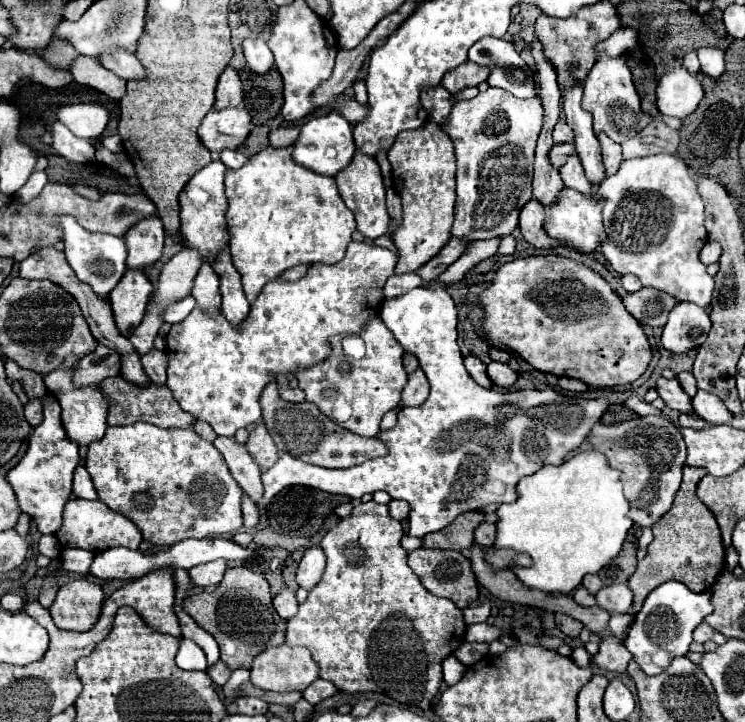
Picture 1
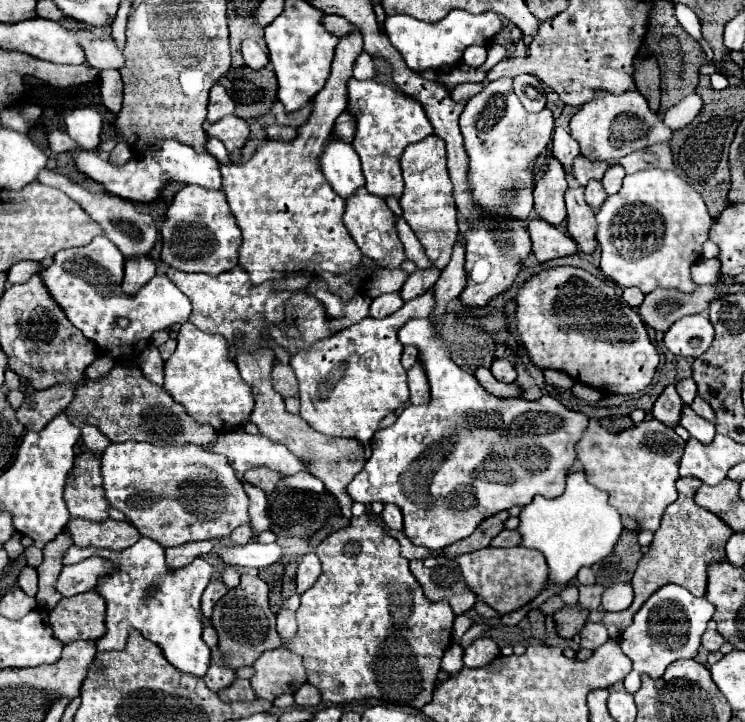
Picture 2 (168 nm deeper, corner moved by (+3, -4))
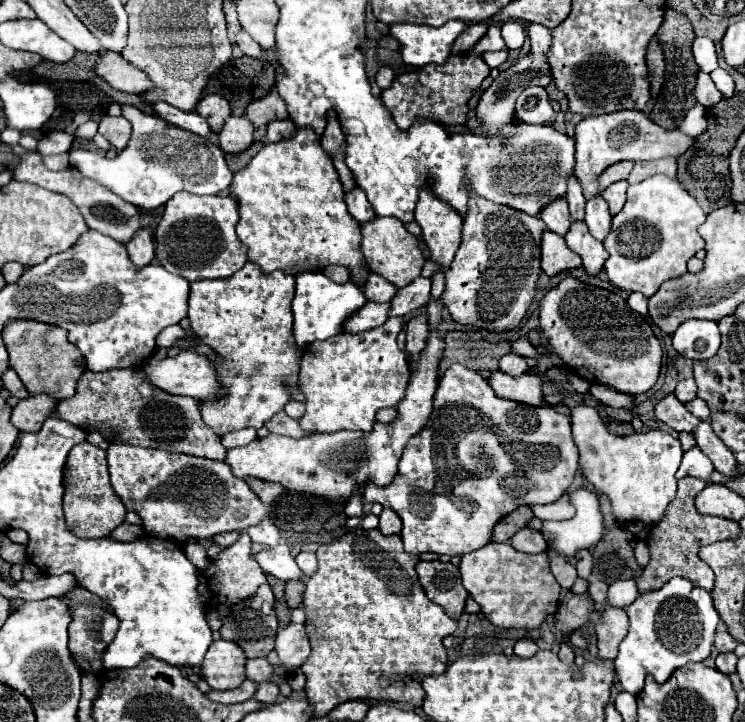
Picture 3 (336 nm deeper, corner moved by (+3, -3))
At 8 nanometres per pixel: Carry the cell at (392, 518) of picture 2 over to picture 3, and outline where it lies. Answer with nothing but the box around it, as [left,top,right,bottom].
[378,509,402,535]

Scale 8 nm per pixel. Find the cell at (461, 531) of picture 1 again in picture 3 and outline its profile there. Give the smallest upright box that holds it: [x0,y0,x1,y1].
[492,507,534,541]

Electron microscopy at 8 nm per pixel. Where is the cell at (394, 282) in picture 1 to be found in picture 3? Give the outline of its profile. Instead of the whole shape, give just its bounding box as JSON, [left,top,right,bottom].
[342,301,390,335]

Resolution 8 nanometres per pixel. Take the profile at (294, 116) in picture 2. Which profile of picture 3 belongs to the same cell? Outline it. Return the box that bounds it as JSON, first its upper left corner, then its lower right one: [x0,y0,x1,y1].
[244,89,288,129]

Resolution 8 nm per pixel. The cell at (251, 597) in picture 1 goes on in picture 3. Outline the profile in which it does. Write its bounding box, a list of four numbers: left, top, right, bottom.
[220,583,278,659]

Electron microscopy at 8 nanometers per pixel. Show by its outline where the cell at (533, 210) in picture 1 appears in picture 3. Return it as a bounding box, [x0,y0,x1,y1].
[542,231,582,277]

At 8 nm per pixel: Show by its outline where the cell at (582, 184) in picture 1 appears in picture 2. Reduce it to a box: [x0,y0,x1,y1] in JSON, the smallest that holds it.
[564,186,596,252]

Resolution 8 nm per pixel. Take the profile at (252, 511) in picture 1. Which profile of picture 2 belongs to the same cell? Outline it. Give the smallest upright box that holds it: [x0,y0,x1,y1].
[230,524,254,544]

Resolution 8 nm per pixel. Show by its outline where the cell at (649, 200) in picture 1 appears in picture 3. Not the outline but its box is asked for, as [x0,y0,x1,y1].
[604,175,706,297]

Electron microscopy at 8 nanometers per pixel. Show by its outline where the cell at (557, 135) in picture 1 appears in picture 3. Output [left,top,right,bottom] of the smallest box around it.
[566,177,586,221]

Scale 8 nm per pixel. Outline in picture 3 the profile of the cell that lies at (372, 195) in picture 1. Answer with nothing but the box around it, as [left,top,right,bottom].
[362,217,424,289]

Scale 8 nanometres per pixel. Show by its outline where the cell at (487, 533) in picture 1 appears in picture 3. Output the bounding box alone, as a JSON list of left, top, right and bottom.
[510,527,548,553]

